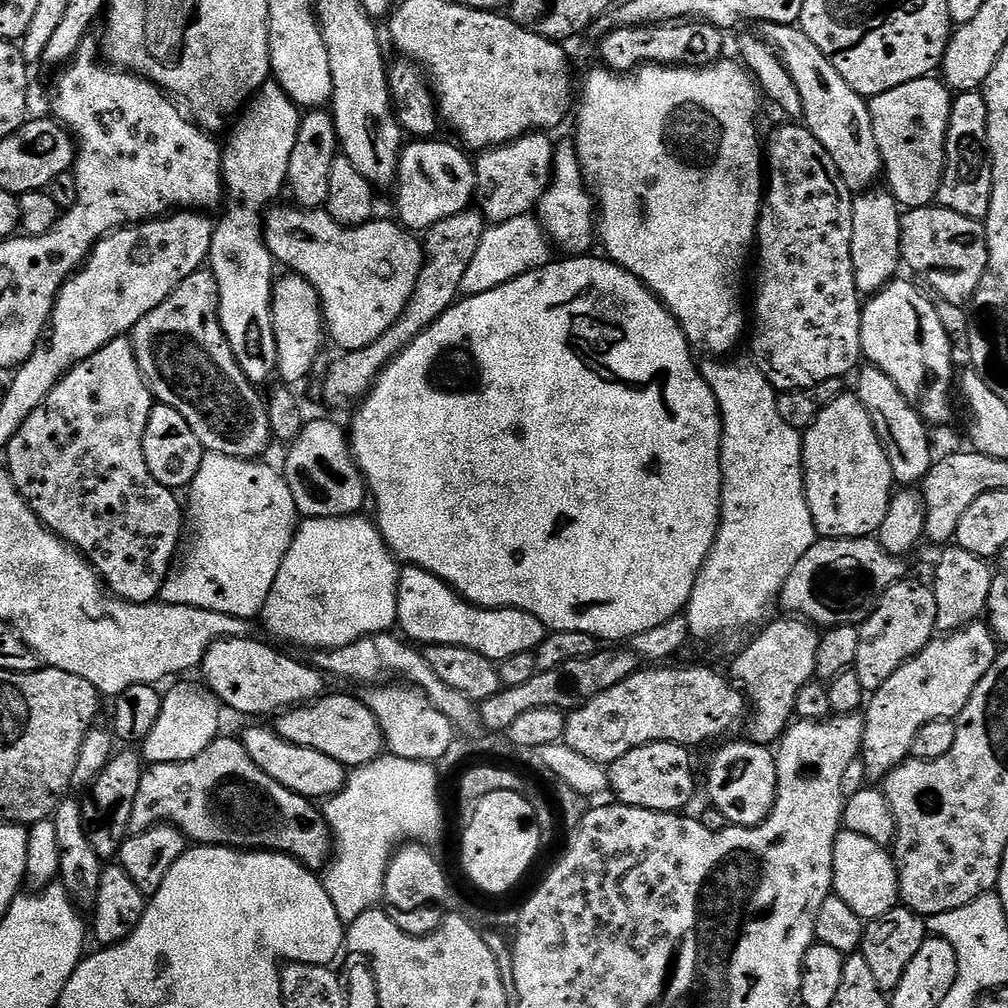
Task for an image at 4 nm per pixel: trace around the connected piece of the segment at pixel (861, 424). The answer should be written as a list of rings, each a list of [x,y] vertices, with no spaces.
[[[854,394],[834,398],[818,414],[818,418],[803,433],[804,441],[804,493],[814,518],[814,526],[821,537],[829,540],[863,540],[879,533],[882,518],[894,495],[894,481],[890,458],[882,450],[882,442],[866,414],[866,406]]]

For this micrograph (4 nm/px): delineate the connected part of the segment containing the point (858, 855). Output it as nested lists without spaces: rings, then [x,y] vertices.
[[[843,830],[834,842],[832,887],[834,895],[842,898],[842,902],[846,902],[846,906],[866,922],[897,907],[900,900],[900,879],[891,851],[878,842],[870,842],[870,838],[862,838],[862,834]]]

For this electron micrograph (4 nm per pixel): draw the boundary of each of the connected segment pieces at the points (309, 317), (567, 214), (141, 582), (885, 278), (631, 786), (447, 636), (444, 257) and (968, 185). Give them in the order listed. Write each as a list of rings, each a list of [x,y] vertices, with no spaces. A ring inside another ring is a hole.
[[[284,274],[272,285],[272,328],[277,340],[277,366],[279,378],[284,382],[300,380],[316,364],[322,336],[322,309],[320,295],[309,280],[295,274]]]
[[[571,143],[555,145],[552,154],[552,179],[538,205],[538,221],[547,238],[564,254],[584,254],[594,244],[594,201],[588,191],[584,176],[580,173],[580,163],[576,149]]]
[[[121,338],[102,346],[102,350],[90,354],[90,358],[75,364],[56,383],[54,390],[50,390],[50,394],[38,406],[38,410],[34,410],[34,414],[30,414],[30,418],[26,418],[26,422],[22,422],[22,430],[18,430],[18,434],[14,434],[14,438],[6,449],[6,455],[8,455],[6,467],[12,476],[14,486],[22,494],[22,498],[27,504],[32,507],[34,514],[38,514],[38,518],[44,523],[45,528],[49,528],[65,544],[72,545],[77,552],[86,557],[88,563],[96,569],[97,576],[106,585],[111,595],[119,596],[121,600],[129,600],[132,604],[150,604],[159,597],[164,580],[174,568],[172,559],[175,558],[176,547],[180,544],[180,531],[186,528],[186,512],[181,501],[180,504],[176,501],[177,493],[173,489],[162,486],[162,482],[158,482],[158,478],[154,478],[154,474],[150,474],[150,470],[146,466],[144,435],[146,434],[146,422],[150,422],[153,403],[152,389],[149,388],[148,381],[145,380],[142,370],[138,366],[131,339]]]
[[[865,190],[853,199],[854,230],[852,231],[852,261],[856,289],[861,294],[878,292],[897,279],[900,258],[900,218],[902,209],[887,190]]]
[[[650,742],[646,746],[638,746],[622,758],[618,758],[613,764],[607,765],[608,788],[613,792],[615,799],[626,806],[634,806],[642,810],[654,810],[655,812],[679,813],[692,800],[696,792],[696,772],[692,769],[692,756],[687,747],[674,742]]]
[[[411,566],[401,567],[400,570],[396,622],[399,631],[409,641],[415,642],[417,645],[449,644],[450,646],[462,646],[466,650],[474,650],[474,654],[482,654],[487,660],[493,662],[505,660],[512,657],[513,654],[535,652],[536,647],[543,642],[546,635],[544,624],[538,622],[538,618],[534,618],[534,614],[526,614],[517,608],[479,608],[477,604],[472,604],[469,600],[459,596],[449,584],[442,582],[434,574]]]
[[[472,206],[462,212],[450,214],[450,218],[442,218],[442,222],[428,229],[422,240],[424,265],[420,268],[410,302],[404,307],[398,320],[386,330],[386,334],[382,334],[382,338],[362,350],[344,352],[341,360],[336,360],[329,366],[328,373],[320,384],[320,396],[330,407],[344,408],[347,404],[355,405],[363,401],[384,367],[395,360],[398,353],[414,338],[418,338],[418,334],[426,331],[447,308],[456,303],[460,296],[462,277],[477,253],[479,240],[485,229],[483,214]]]
[[[983,91],[961,92],[953,99],[950,122],[944,139],[944,173],[935,203],[971,220],[984,221],[992,197],[992,166],[986,155],[988,111]]]

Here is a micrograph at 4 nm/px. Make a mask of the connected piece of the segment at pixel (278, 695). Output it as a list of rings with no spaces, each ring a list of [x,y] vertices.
[[[239,636],[215,640],[204,655],[203,683],[225,709],[233,708],[244,716],[264,716],[267,712],[276,714],[315,701],[325,691],[325,677],[320,669],[313,668],[308,662],[299,664],[292,656],[279,656],[270,645],[252,639]]]

